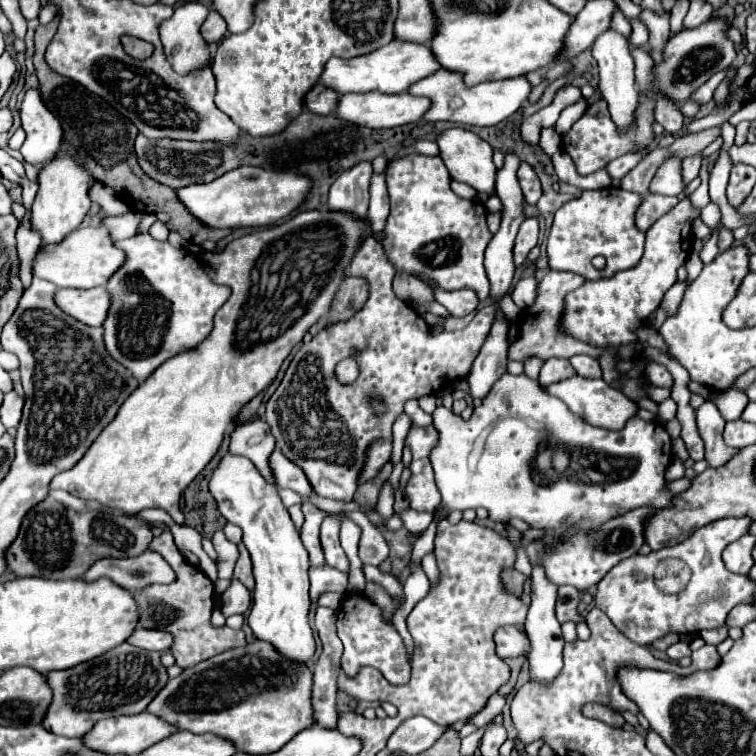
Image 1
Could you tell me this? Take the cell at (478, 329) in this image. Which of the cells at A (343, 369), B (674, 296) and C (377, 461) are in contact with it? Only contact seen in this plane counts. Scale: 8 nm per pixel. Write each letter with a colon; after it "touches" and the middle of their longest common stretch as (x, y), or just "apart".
A: touches (356, 365)
B: apart
C: touches (367, 453)

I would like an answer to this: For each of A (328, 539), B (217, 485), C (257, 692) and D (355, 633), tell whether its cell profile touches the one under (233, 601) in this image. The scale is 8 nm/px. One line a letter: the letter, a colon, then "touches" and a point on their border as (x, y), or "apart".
A: apart
B: touches (250, 603)
C: apart
D: apart

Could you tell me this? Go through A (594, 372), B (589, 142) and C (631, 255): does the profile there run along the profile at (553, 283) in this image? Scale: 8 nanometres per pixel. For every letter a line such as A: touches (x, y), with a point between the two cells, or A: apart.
A: touches (583, 354)
B: apart
C: touches (570, 271)

